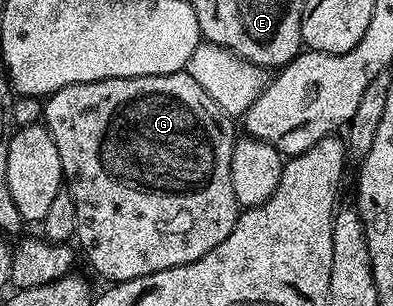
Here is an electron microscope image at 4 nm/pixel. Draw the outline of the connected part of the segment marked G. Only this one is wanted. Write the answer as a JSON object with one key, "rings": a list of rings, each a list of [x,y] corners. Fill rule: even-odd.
{"rings":[[[182,71],[182,72],[180,72],[180,73],[168,73],[168,74],[167,74],[167,75],[151,75],[151,76],[150,76],[150,77],[116,77],[116,78],[115,78],[115,79],[103,79],[103,80],[102,80],[102,81],[92,81],[92,82],[91,82],[91,83],[75,83],[75,84],[74,84],[74,85],[68,85],[68,86],[67,86],[67,87],[63,87],[63,88],[62,88],[62,89],[56,89],[56,91],[54,91],[54,93],[50,93],[50,94],[49,94],[49,96],[48,96],[48,97],[46,97],[46,98],[44,98],[44,101],[43,101],[43,124],[44,124],[44,126],[45,126],[45,128],[46,128],[46,129],[48,129],[48,131],[49,131],[49,134],[50,134],[50,135],[51,135],[51,139],[55,139],[55,147],[56,147],[56,149],[58,149],[58,151],[59,151],[59,163],[60,163],[60,164],[61,164],[61,175],[62,175],[62,178],[63,178],[63,181],[64,181],[64,184],[65,184],[65,185],[66,185],[66,186],[67,186],[67,190],[68,190],[68,193],[69,193],[69,195],[70,195],[70,197],[71,197],[71,199],[72,199],[72,200],[73,200],[73,201],[74,201],[74,205],[75,205],[75,215],[76,215],[76,216],[77,216],[77,230],[76,230],[76,234],[75,234],[75,241],[76,241],[76,244],[77,244],[77,245],[78,245],[78,246],[79,246],[79,249],[80,249],[80,245],[79,245],[79,244],[81,244],[81,249],[82,249],[82,250],[81,250],[81,249],[80,249],[80,252],[81,252],[81,253],[82,253],[82,254],[83,254],[83,257],[84,257],[84,253],[83,253],[83,252],[85,252],[85,257],[86,257],[86,259],[87,259],[87,260],[89,260],[89,265],[90,265],[90,267],[91,267],[91,268],[93,268],[93,269],[94,269],[94,271],[95,271],[95,272],[97,272],[97,273],[98,273],[98,275],[99,275],[99,276],[101,276],[101,277],[106,277],[106,279],[107,279],[107,280],[106,280],[106,282],[109,282],[109,283],[116,283],[116,282],[119,282],[119,281],[130,281],[130,280],[131,280],[131,279],[135,279],[135,278],[136,278],[136,277],[142,277],[142,276],[143,276],[143,275],[151,275],[151,274],[152,274],[152,273],[154,273],[154,272],[155,272],[155,271],[167,271],[167,270],[168,270],[168,269],[170,269],[170,268],[171,268],[171,267],[179,267],[179,266],[180,266],[180,265],[186,265],[186,264],[187,264],[187,263],[191,263],[191,262],[192,262],[192,261],[194,261],[194,260],[195,260],[195,259],[199,259],[199,258],[200,258],[200,257],[202,257],[202,256],[203,256],[203,255],[207,255],[207,251],[211,251],[211,247],[215,247],[215,246],[216,246],[216,245],[218,245],[218,244],[219,244],[219,243],[223,243],[223,239],[227,239],[227,235],[231,235],[231,231],[232,231],[232,230],[233,230],[233,228],[234,228],[234,227],[235,227],[235,223],[236,223],[236,222],[237,222],[237,219],[238,219],[238,216],[239,216],[239,206],[238,206],[238,204],[237,204],[237,200],[236,200],[236,199],[235,199],[235,190],[234,190],[234,189],[233,189],[233,188],[231,188],[231,155],[232,155],[232,154],[233,154],[233,143],[234,143],[234,140],[235,140],[235,134],[233,134],[233,125],[235,125],[235,121],[234,121],[234,118],[232,118],[232,117],[230,117],[230,116],[229,116],[229,114],[228,114],[228,113],[225,113],[225,112],[224,112],[224,111],[222,111],[222,109],[220,109],[220,108],[219,108],[219,107],[218,107],[218,106],[217,106],[217,104],[216,104],[216,103],[215,103],[215,99],[211,99],[211,95],[207,95],[207,91],[203,91],[203,87],[201,87],[201,86],[200,86],[200,85],[199,85],[199,84],[197,84],[197,83],[195,83],[195,79],[193,79],[193,78],[192,78],[192,77],[191,77],[191,75],[189,75],[189,74],[188,74],[188,73],[187,73],[187,72],[186,72],[186,71]]]}

